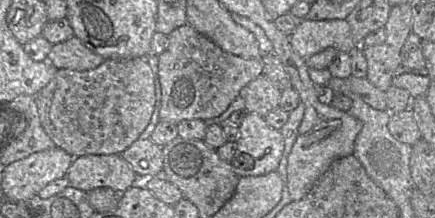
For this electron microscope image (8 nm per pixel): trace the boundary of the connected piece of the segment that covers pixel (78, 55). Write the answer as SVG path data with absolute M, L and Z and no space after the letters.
M73 36L61 43L53 44L47 61L56 69L87 71L98 67L104 58L87 48Z

